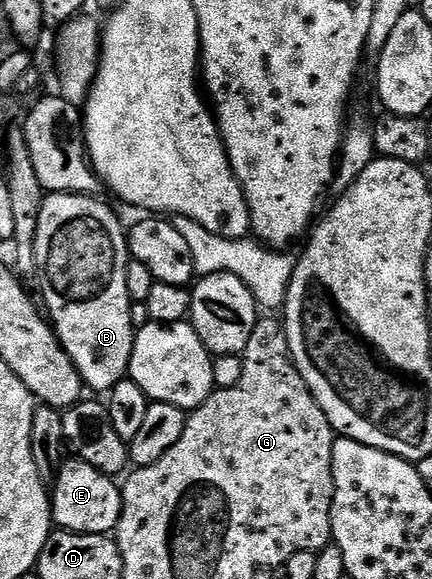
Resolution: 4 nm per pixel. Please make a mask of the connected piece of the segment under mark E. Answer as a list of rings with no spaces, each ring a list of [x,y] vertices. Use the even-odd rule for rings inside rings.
[[[80,460],[66,461],[58,469],[55,481],[51,486],[51,505],[53,521],[62,530],[71,534],[112,535],[121,518],[121,491],[110,475],[91,468],[91,464]]]

